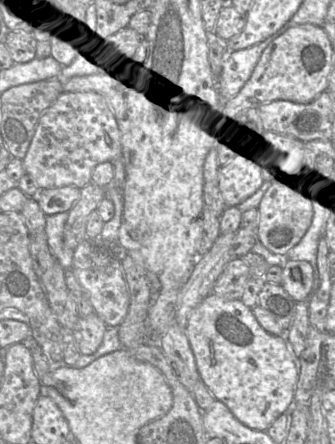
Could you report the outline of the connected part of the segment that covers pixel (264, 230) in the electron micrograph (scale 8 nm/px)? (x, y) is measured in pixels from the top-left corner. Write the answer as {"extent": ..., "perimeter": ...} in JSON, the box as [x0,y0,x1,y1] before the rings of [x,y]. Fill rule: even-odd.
{"extent":[258,173,315,256],"perimeter":[[[290,173],[267,182],[269,189],[258,207],[260,215],[258,240],[271,252],[287,256],[312,224],[315,214],[314,188],[304,173]]]}

